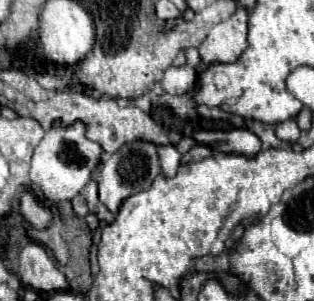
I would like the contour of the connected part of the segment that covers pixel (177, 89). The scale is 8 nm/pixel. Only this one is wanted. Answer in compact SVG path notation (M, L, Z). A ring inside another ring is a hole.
M168 67L160 85L170 95L186 95L196 83L196 71L186 71L184 67Z

